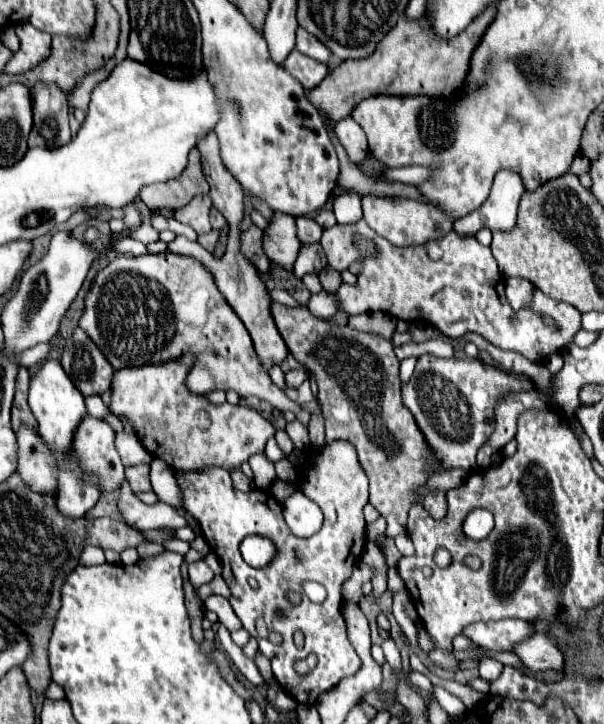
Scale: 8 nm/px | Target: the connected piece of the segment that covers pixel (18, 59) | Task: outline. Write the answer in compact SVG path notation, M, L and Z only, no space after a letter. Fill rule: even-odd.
M29 23L15 25L15 33L21 41L19 51L11 57L11 61L5 65L7 73L25 73L33 67L37 67L41 61L49 57L51 51L51 35L35 29Z

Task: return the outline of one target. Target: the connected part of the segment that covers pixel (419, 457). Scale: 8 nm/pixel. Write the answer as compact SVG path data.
M273 301L273 317L277 323L277 329L289 349L289 353L305 365L317 381L317 399L321 403L323 419L325 419L325 435L327 443L345 439L357 447L359 455L359 465L369 477L369 487L371 487L371 499L369 503L387 519L387 537L395 537L403 531L399 527L405 527L407 519L407 509L415 503L421 501L425 509L435 517L441 519L447 513L447 503L445 503L445 493L437 491L431 495L425 495L417 499L413 495L415 489L423 487L427 477L431 473L439 473L443 469L435 469L425 455L429 455L429 447L425 445L425 437L421 435L413 415L407 411L407 407L401 401L401 389L397 389L397 375L399 375L399 359L393 353L393 343L381 335L375 333L363 333L357 331L349 325L335 325L325 319L315 317L307 307L297 307L289 309L281 303Z

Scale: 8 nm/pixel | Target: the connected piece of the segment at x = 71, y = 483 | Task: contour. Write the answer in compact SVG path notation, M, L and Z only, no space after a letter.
M73 461L61 463L59 485L61 485L61 493L57 499L57 509L67 519L85 517L95 507L95 503L101 495L97 491L97 487L83 481L83 471Z

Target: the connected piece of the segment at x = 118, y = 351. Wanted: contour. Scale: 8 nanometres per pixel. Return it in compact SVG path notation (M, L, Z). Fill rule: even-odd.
M169 251L161 255L147 253L141 257L115 257L105 269L97 273L91 289L87 291L79 327L91 335L113 369L165 363L181 357L183 351L191 351L197 357L197 363L187 377L187 387L193 393L207 395L209 391L231 389L239 397L255 395L263 401L269 401L279 411L295 411L303 425L309 423L309 415L273 385L253 349L253 341L245 325L215 287L213 275L193 257L183 257ZM199 289L209 293L209 301L205 321L195 325L193 319L181 319L183 315L177 315L177 309L183 303L191 305L191 295Z

